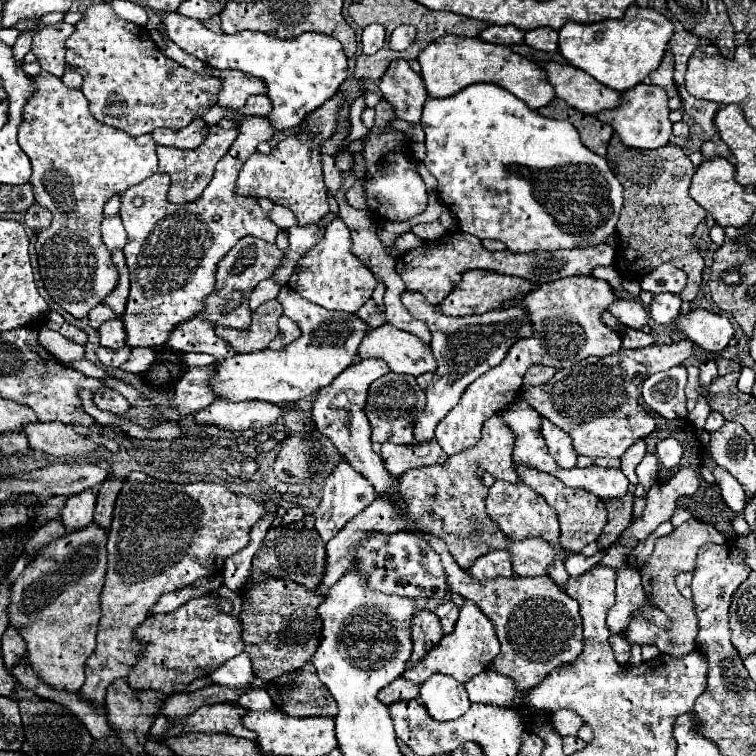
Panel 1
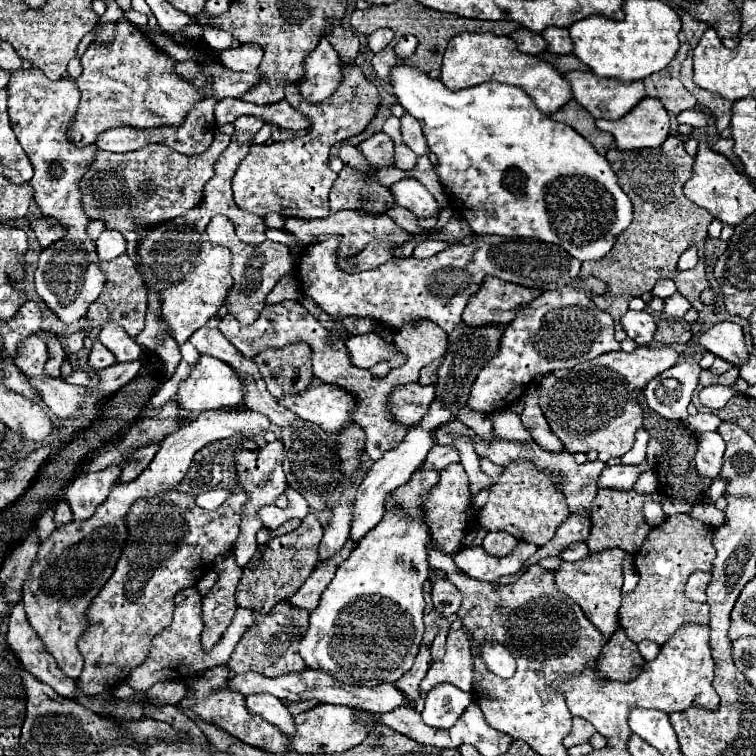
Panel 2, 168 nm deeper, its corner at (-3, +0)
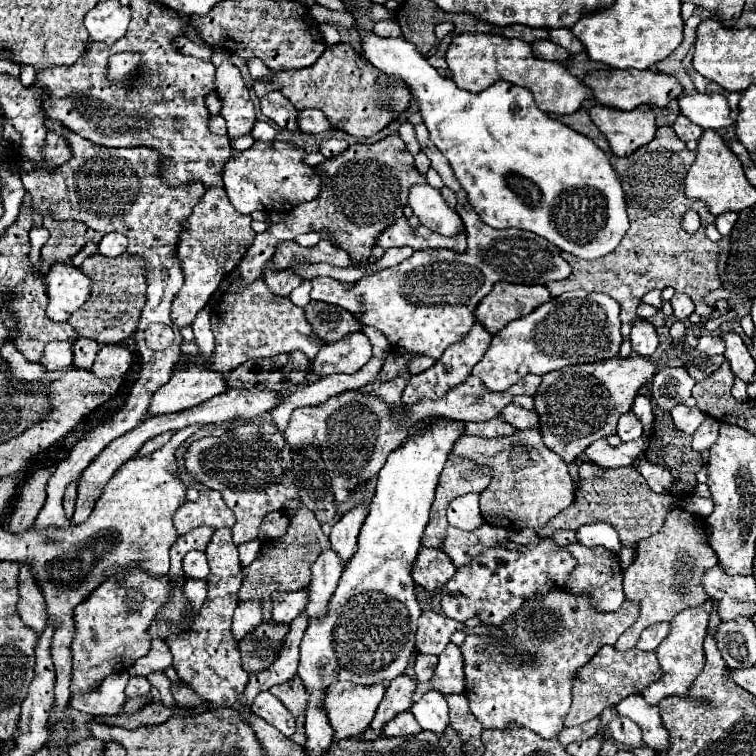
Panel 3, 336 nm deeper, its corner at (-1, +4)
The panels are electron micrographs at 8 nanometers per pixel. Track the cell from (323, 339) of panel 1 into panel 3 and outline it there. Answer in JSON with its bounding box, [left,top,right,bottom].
[150,307,228,415]

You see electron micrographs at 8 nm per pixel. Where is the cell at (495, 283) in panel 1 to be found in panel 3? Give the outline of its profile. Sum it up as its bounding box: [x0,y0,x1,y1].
[476,281,550,335]

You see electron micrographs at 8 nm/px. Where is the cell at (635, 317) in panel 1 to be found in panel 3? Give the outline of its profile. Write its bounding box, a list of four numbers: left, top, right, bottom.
[630,319,658,357]

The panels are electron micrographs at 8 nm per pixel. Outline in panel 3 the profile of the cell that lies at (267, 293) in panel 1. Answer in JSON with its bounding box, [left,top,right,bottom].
[264,263,302,297]

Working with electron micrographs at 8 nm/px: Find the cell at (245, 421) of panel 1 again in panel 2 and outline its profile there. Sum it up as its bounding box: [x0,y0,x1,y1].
[22,409,270,679]

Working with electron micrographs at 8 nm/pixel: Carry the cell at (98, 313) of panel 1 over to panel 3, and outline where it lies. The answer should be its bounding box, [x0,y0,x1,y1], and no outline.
[42,341,72,371]

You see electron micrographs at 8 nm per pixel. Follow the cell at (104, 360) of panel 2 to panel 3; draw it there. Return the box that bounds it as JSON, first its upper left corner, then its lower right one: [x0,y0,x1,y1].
[74,337,100,369]

